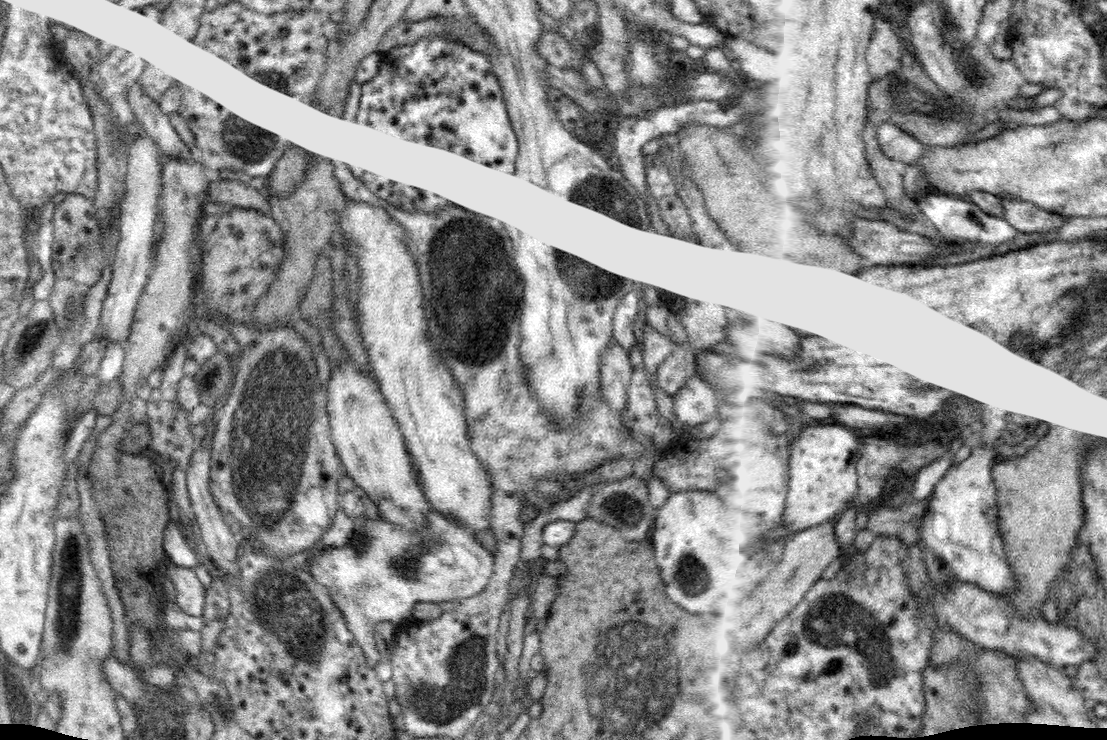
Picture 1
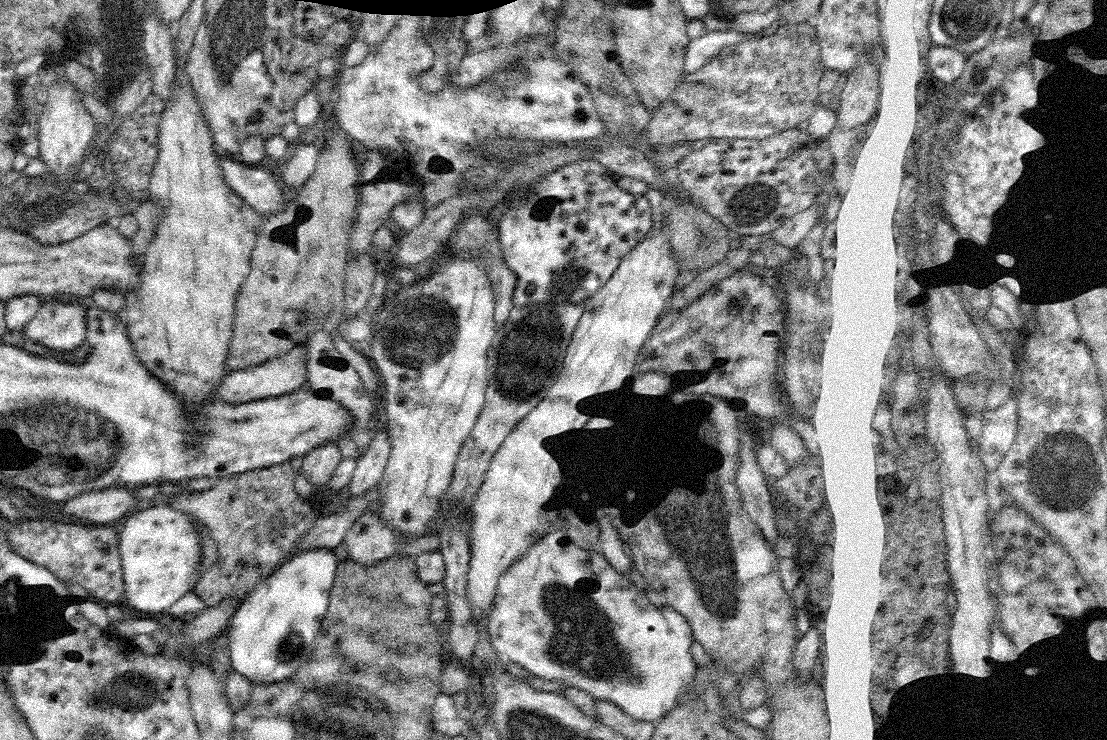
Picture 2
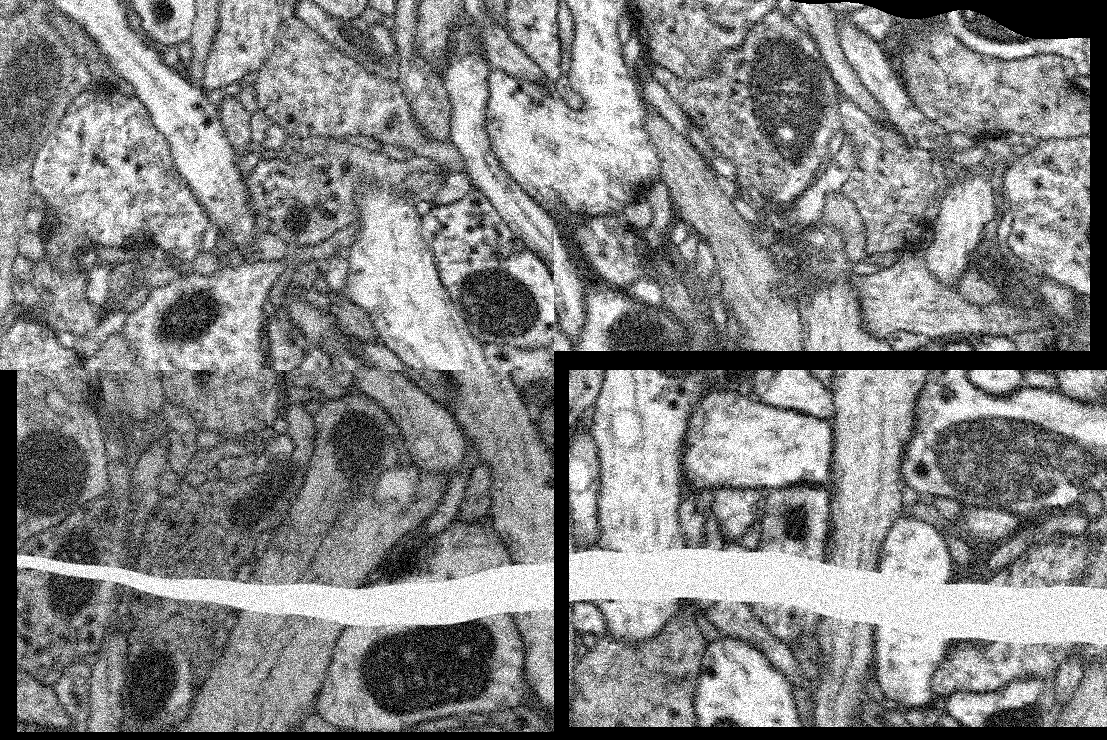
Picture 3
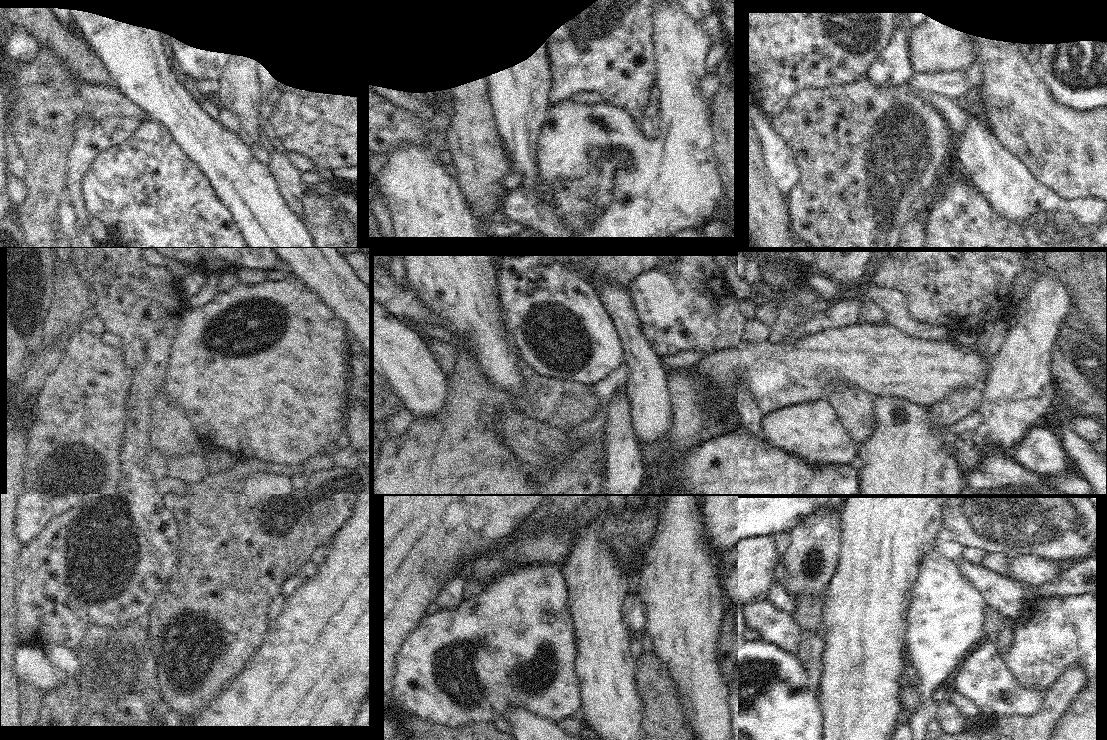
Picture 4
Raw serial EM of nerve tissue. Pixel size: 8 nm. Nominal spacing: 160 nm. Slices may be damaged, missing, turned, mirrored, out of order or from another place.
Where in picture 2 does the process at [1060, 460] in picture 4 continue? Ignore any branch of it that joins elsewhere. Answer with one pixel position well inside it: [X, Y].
[57, 326]

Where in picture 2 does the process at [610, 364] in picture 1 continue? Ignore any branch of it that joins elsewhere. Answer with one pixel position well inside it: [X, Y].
[371, 463]

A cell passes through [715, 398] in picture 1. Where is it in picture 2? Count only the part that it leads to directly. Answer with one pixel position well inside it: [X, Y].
[318, 464]

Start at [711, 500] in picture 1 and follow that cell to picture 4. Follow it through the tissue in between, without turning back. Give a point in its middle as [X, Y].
[763, 728]

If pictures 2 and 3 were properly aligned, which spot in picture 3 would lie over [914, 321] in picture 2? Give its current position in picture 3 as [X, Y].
[169, 334]

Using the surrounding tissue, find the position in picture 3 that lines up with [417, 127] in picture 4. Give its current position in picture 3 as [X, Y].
[377, 105]

